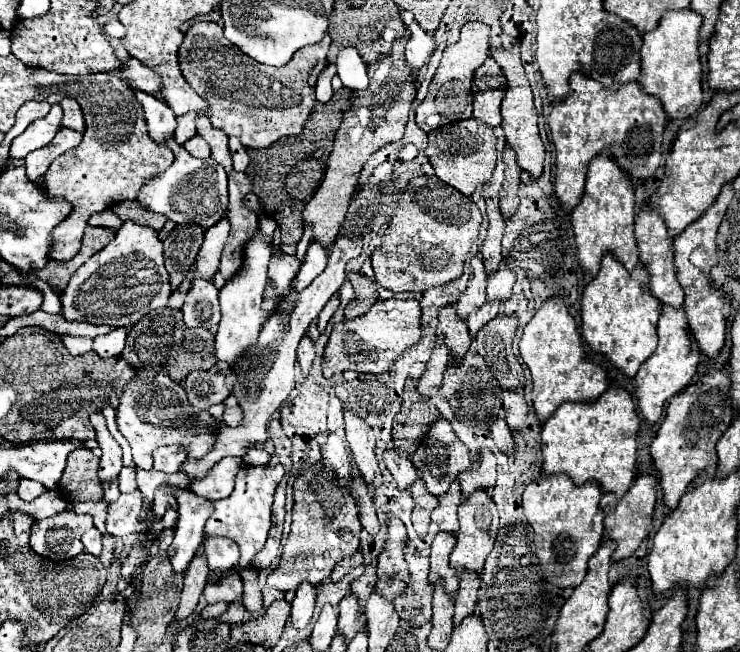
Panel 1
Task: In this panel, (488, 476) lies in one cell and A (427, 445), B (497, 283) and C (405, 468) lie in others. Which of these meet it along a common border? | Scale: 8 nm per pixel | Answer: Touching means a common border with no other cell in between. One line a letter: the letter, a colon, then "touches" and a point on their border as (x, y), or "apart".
A: touches (465, 469)
B: apart
C: apart

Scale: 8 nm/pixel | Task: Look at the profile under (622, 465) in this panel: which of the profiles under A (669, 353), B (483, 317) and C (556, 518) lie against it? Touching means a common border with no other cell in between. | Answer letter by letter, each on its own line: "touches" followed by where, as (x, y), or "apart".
A: touches (637, 407)
B: apart
C: touches (575, 481)

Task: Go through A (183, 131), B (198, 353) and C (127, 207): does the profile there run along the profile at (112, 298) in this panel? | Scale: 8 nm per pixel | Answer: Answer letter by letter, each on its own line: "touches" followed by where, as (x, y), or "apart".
A: apart
B: touches (145, 315)
C: touches (142, 225)

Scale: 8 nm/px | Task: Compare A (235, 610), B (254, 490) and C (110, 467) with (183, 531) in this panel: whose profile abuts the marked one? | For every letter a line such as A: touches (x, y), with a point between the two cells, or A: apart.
A: apart
B: touches (209, 517)
C: apart

